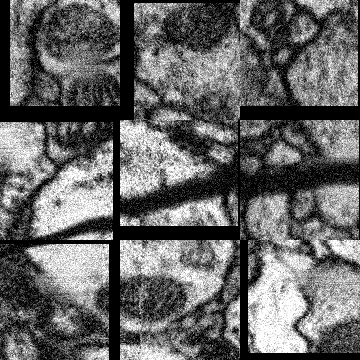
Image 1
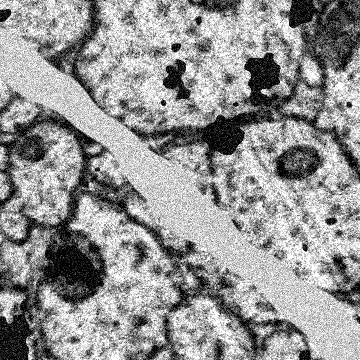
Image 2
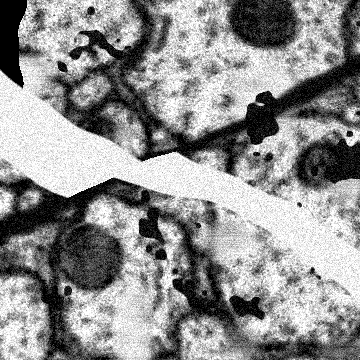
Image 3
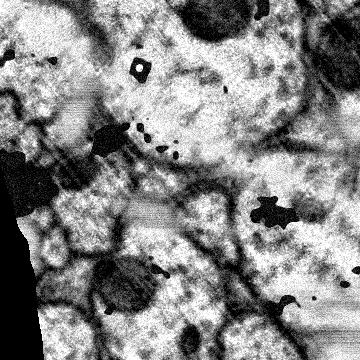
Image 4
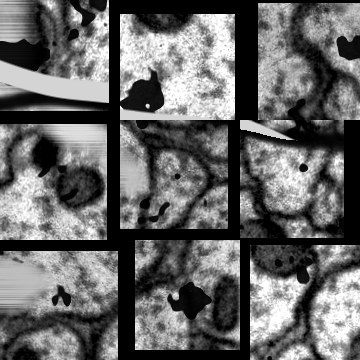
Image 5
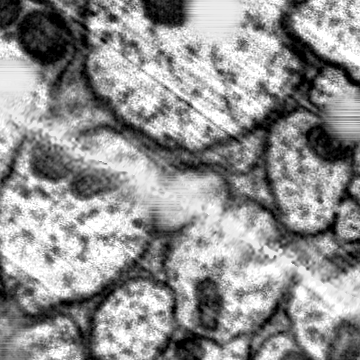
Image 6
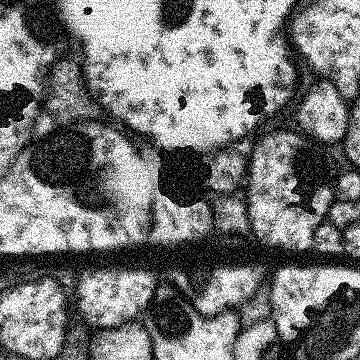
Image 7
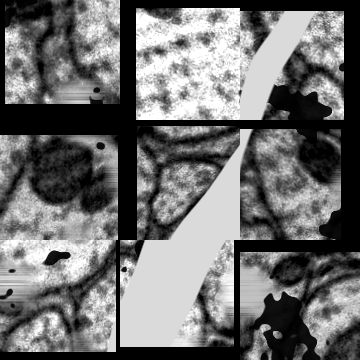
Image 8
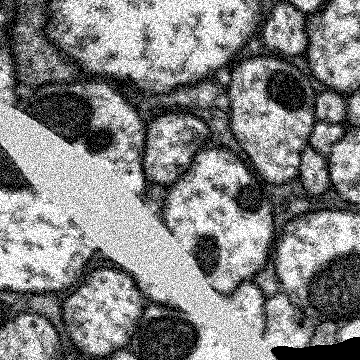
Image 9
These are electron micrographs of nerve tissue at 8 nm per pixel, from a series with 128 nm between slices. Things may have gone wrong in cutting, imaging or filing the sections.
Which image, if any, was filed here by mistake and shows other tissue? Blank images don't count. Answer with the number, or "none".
1

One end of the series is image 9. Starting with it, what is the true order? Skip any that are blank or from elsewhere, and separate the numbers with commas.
9, 8, 7, 6, 5, 4, 3, 2

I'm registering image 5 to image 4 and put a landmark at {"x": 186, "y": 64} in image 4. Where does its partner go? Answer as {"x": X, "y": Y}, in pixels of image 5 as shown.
{"x": 191, "y": 59}

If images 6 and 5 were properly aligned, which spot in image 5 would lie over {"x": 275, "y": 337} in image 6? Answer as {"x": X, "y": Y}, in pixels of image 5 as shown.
{"x": 289, "y": 345}

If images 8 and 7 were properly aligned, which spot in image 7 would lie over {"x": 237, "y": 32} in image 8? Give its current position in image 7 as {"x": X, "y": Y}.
{"x": 239, "y": 44}

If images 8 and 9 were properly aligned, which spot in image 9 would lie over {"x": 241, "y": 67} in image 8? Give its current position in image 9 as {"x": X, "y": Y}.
{"x": 240, "y": 16}

